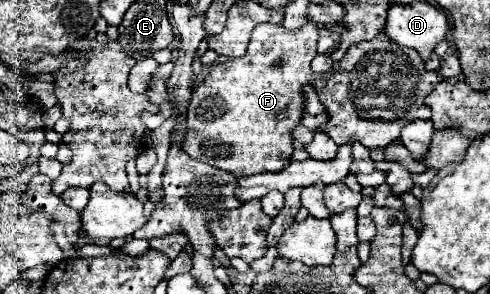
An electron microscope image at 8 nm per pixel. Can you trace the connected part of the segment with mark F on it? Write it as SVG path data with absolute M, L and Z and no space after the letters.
M312 21L296 31L288 31L286 27L272 23L256 25L246 55L214 65L206 79L192 91L188 111L196 111L196 131L186 133L186 141L180 149L192 159L206 161L238 177L282 171L286 167L286 159L290 159L294 151L292 129L302 123L304 115L302 87L314 83L316 79L316 73L310 69L310 61L316 57L316 41L318 25Z

